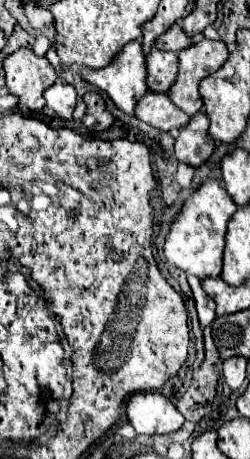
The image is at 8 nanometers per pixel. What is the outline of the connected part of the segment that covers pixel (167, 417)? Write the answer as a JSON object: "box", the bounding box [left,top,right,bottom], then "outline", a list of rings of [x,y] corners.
{"box":[126,391,182,435],"outline":[[[160,391],[134,393],[126,403],[128,423],[142,435],[172,433],[182,427],[182,413]]]}

